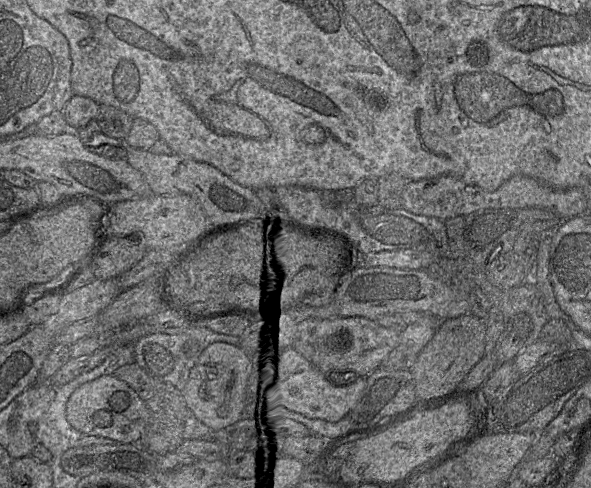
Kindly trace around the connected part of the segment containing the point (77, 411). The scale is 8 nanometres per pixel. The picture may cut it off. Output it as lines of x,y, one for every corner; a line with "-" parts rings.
104,375
79,387
66,407
68,422
87,435
101,436
120,443
136,443
149,423
150,410
138,393
114,375

